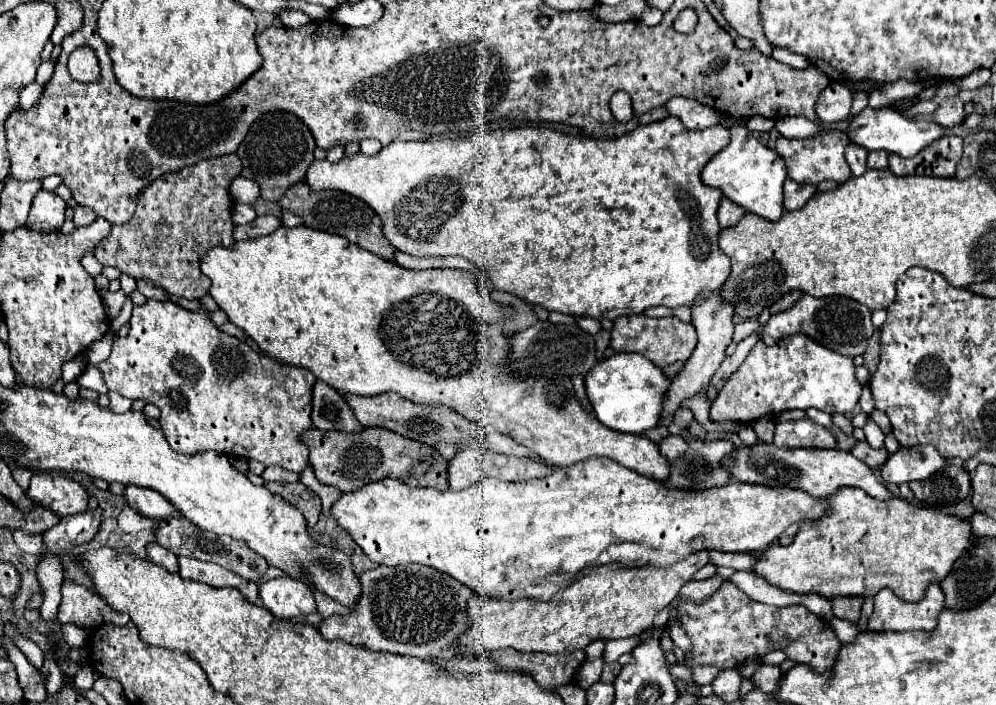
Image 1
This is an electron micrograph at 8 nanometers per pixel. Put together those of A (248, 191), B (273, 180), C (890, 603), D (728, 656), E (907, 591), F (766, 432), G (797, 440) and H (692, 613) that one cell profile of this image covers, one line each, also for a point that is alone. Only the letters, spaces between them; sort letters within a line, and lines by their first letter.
A
B
C
D H
E
F
G

